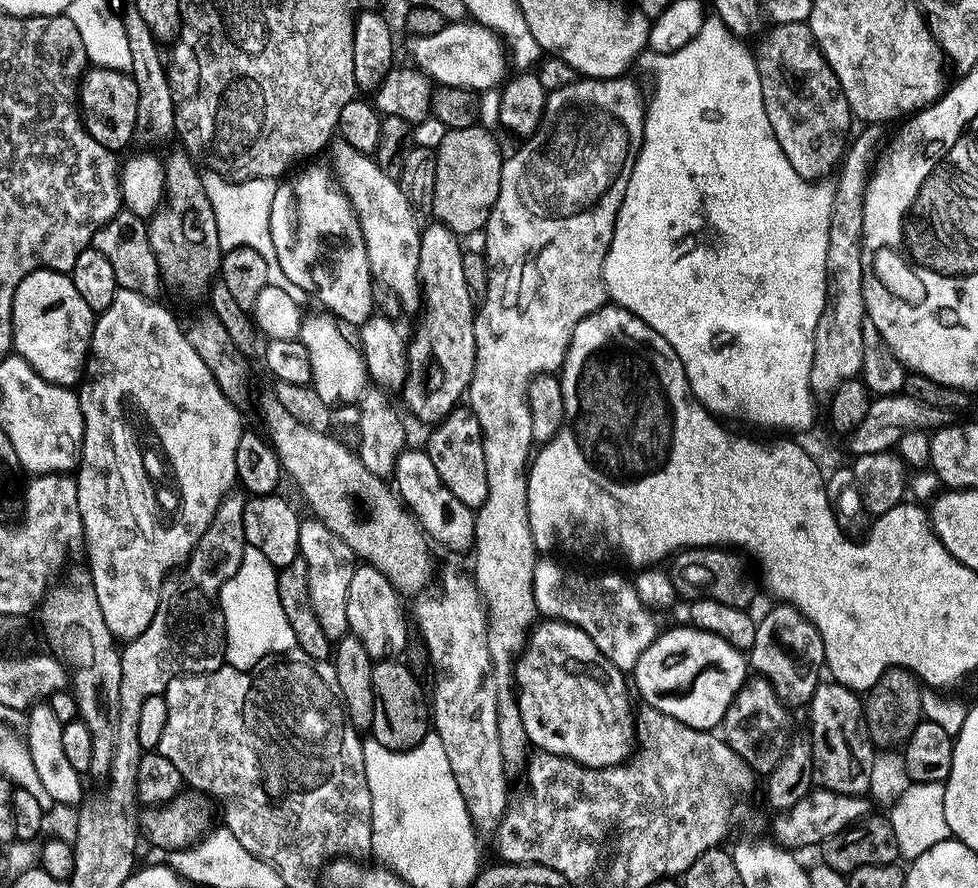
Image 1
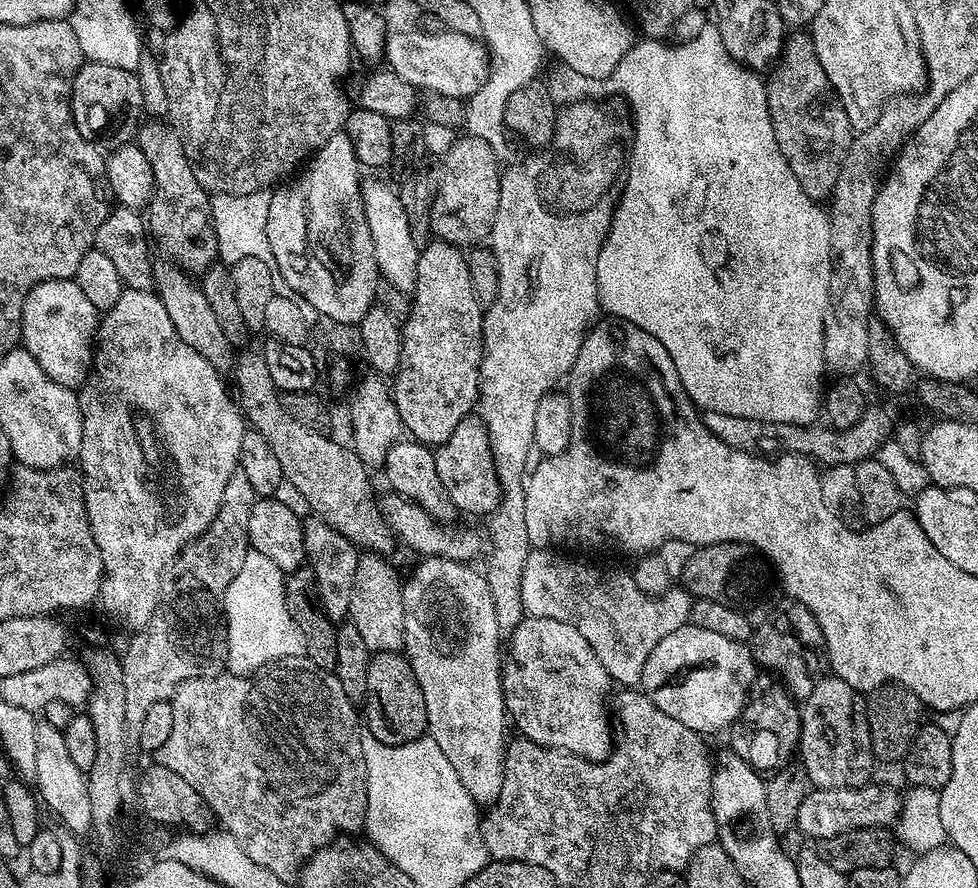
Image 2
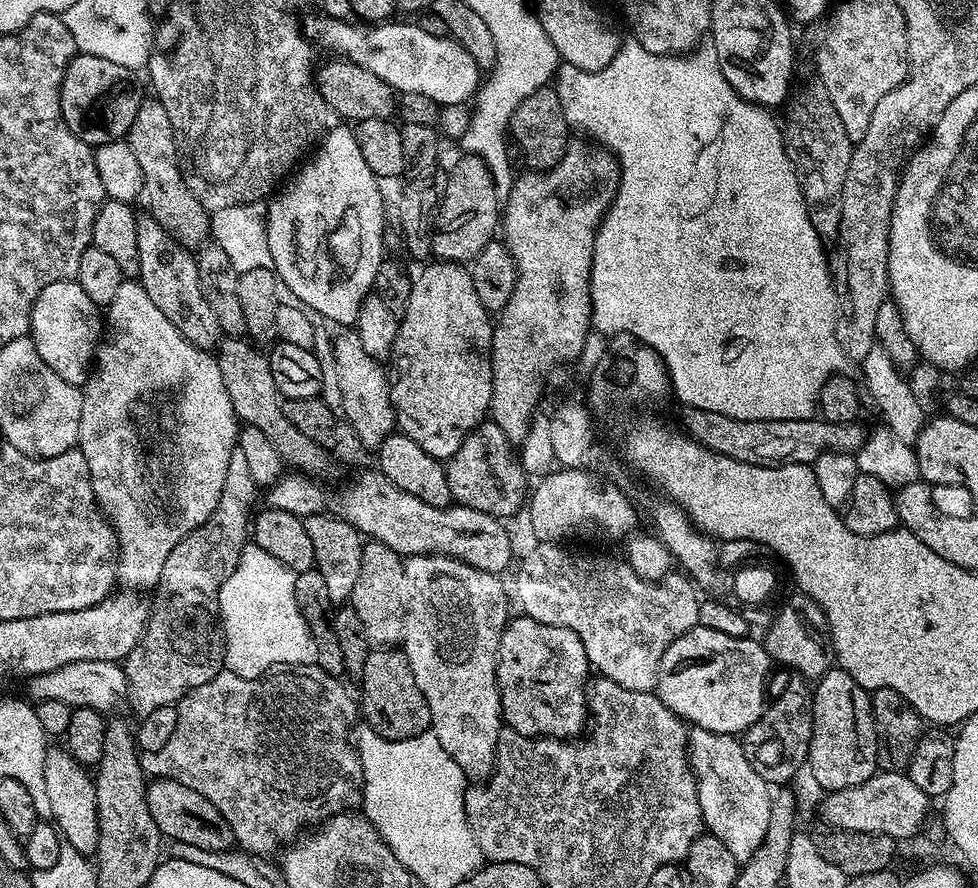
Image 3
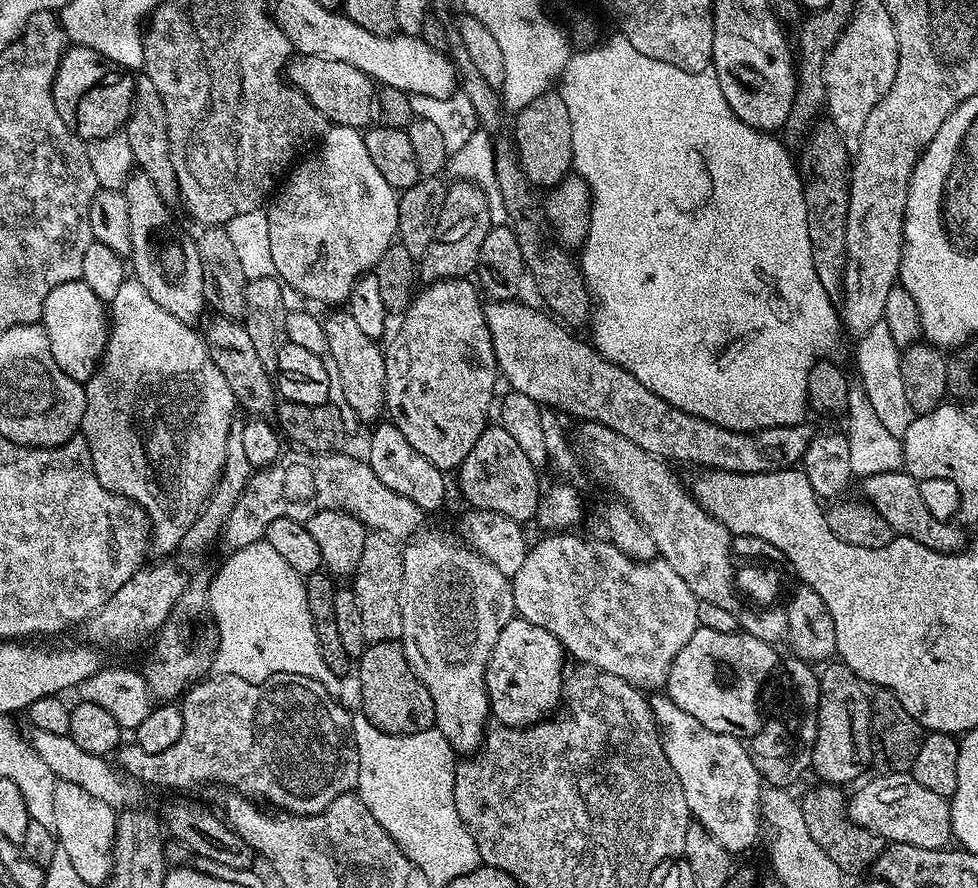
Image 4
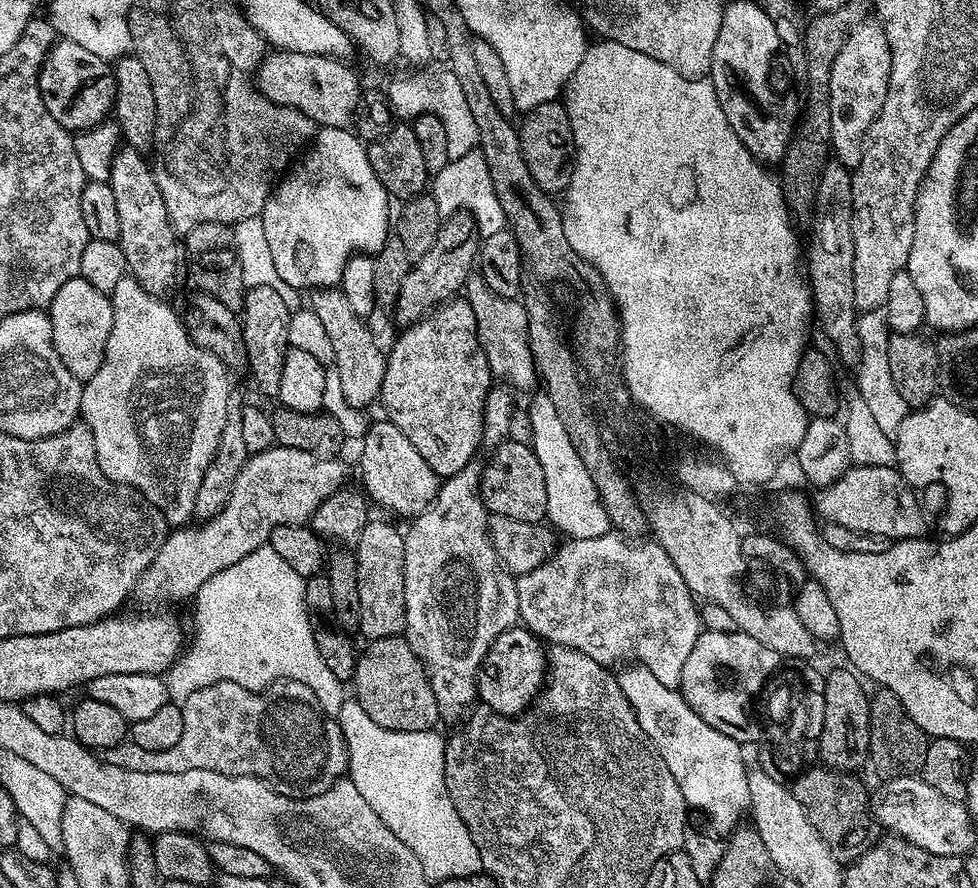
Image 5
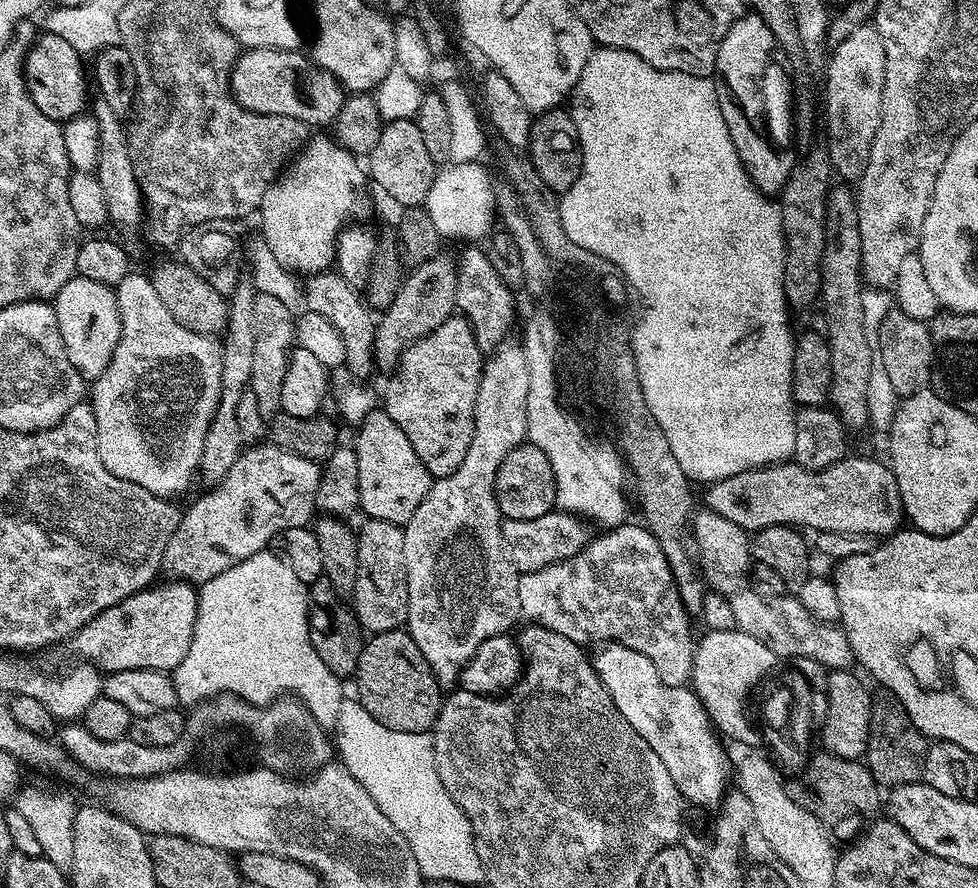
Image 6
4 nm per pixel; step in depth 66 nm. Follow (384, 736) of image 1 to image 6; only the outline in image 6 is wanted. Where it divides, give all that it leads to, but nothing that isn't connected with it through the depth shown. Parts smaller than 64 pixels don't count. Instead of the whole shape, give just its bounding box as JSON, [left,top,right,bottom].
[354,628,442,732]

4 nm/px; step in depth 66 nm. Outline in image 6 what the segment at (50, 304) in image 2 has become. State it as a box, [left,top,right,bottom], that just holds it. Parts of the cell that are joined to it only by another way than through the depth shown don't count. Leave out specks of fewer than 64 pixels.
[54,274,120,382]

